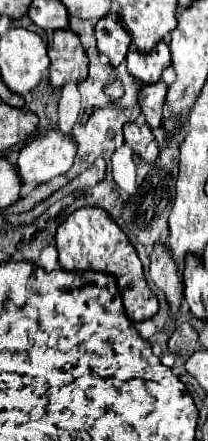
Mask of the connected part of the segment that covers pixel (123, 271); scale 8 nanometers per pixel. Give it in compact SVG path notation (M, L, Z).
M79 208L57 228L55 240L59 252L59 266L63 270L95 270L115 276L123 296L125 312L133 322L143 322L157 314L157 298L145 282L143 266L137 258L133 244L127 240L125 232L111 220L111 216L103 208Z

